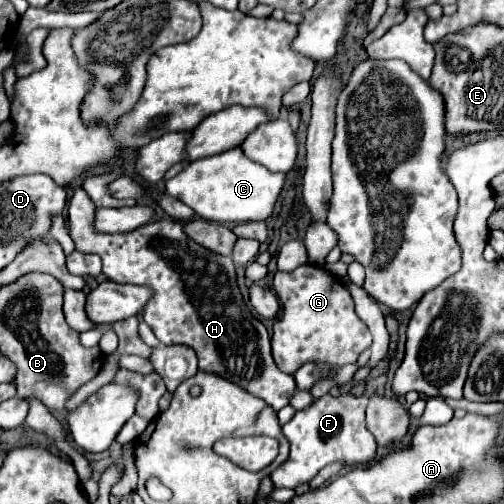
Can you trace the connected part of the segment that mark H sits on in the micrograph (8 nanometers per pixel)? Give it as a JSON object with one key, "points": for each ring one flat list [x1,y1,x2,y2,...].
{"points":[[75,185,75,193,69,199,69,209,67,209,69,223,71,223,69,235,75,243,75,249,81,253,97,253,103,261,103,275,107,279,111,279,115,283,143,285,153,291,151,301,147,301,147,305,143,307,143,319,153,329,155,337,163,345,183,343,183,345,193,347,199,357,199,369,227,377,229,381,241,385,245,391,263,399,275,411,283,409,295,393,295,379,293,379,293,375,287,375,277,369,277,365,271,357,269,333,261,321,253,319,253,315,247,309,243,295,237,287,237,273,235,273,233,259,213,253,213,251,205,249,203,245,199,245,197,241,193,241,185,233,185,225,171,219,171,217,163,217,159,221,149,223,149,247,147,247,147,231,145,229,135,229,135,231,123,233,123,235,97,233,93,229,95,205,93,203,83,205,83,199,89,199,89,195,79,185]]}

